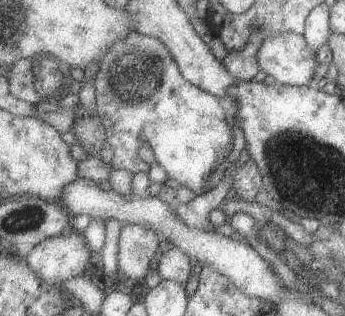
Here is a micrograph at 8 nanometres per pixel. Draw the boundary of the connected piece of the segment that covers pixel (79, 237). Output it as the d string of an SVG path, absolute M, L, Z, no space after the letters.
M74 230L66 236L43 240L28 253L28 262L50 284L61 284L82 276L90 262L90 248L83 231Z

